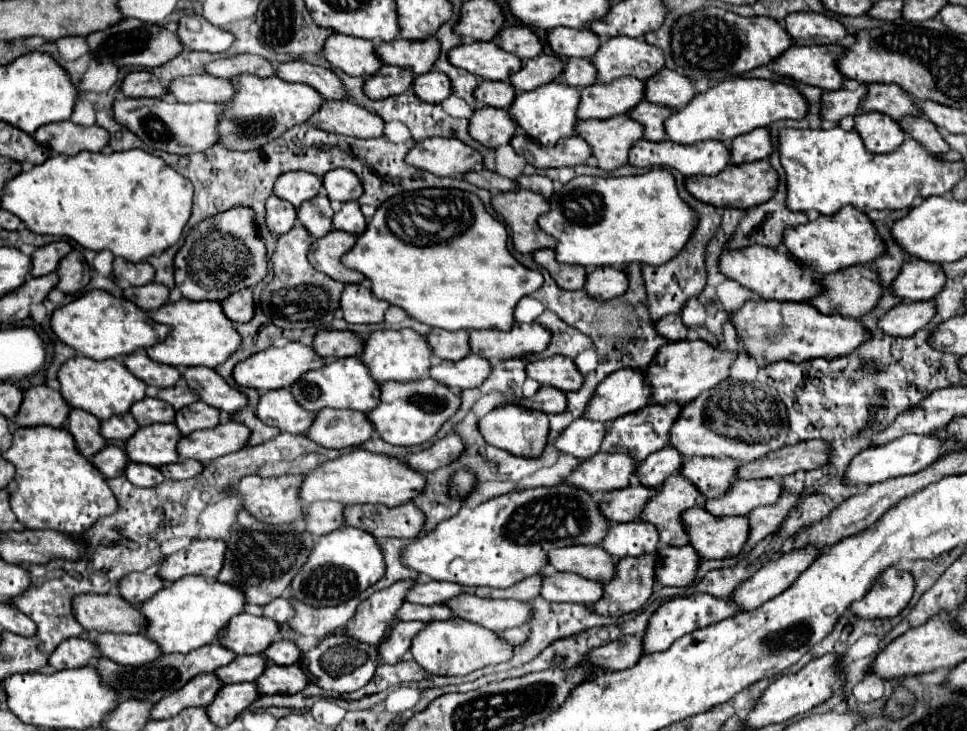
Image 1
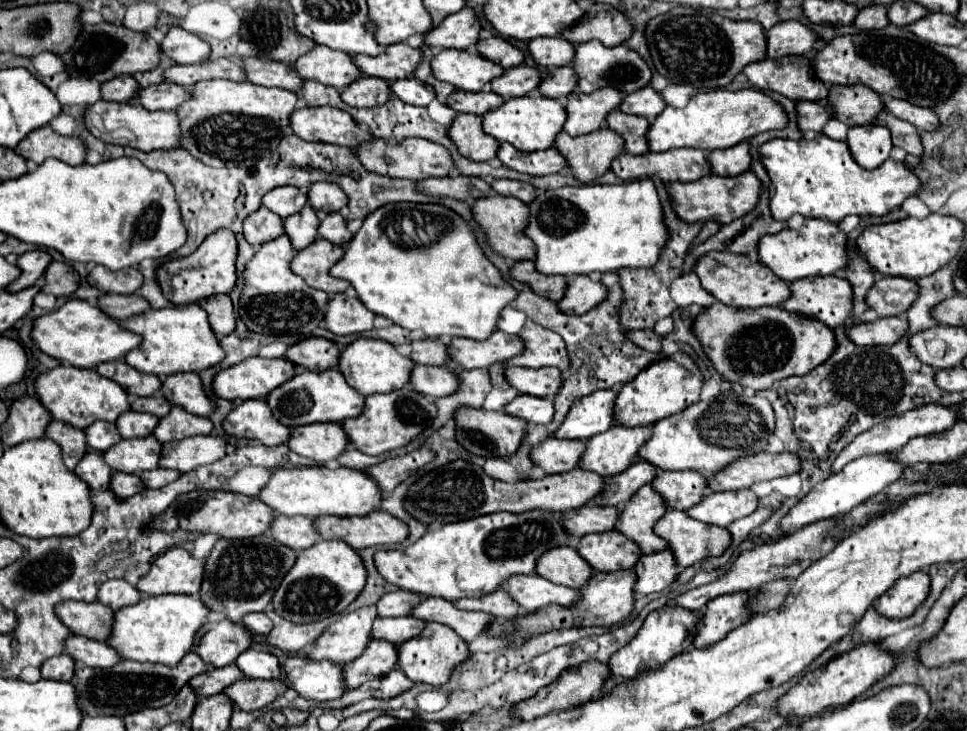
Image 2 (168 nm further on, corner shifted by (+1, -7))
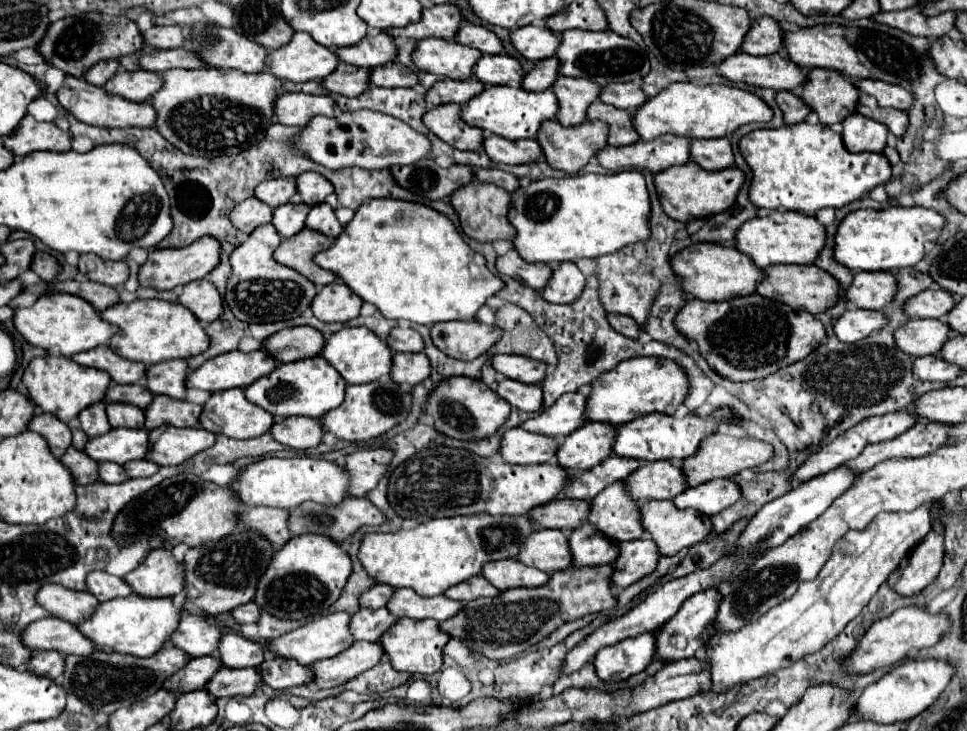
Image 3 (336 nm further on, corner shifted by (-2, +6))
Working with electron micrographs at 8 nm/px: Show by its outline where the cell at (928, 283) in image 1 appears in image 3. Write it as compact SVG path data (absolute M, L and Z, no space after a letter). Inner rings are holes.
M856 272L846 292L848 302L866 310L884 310L896 296L896 276L892 272Z

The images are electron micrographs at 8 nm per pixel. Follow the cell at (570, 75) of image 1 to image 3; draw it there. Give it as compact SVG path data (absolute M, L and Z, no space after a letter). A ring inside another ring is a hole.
M556 56L536 62L534 70L524 76L522 88L532 90L532 92L540 92L540 90L550 88L554 84L554 80L558 78L558 68L560 68L560 60Z

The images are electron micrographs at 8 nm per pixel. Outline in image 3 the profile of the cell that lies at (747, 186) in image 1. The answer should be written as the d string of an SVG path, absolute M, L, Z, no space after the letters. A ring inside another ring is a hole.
M686 162L682 166L674 166L656 174L654 184L656 184L664 212L674 220L690 222L692 218L706 218L728 210L736 202L736 196L744 180L746 180L746 174L736 166L712 172L712 170L704 170L702 166L696 166L696 162Z

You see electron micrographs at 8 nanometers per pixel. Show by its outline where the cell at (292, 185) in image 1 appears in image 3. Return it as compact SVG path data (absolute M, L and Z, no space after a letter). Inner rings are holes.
M274 178L256 186L256 198L266 202L270 208L288 204L296 194L296 180L292 178Z

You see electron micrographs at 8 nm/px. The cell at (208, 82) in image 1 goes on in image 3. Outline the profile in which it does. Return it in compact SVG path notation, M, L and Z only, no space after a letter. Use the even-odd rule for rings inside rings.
M122 68L116 74L116 78L106 82L104 90L110 92L110 94L118 94L118 96L132 100L132 102L146 102L162 86L164 86L162 76L156 74L156 72L148 72L148 70L128 72L128 70Z

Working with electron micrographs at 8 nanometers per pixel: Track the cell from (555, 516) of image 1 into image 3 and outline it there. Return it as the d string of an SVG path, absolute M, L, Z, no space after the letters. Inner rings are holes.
M470 514L434 518L416 528L398 530L392 534L366 534L360 542L358 558L366 572L378 582L390 584L394 588L408 586L420 596L438 596L444 594L444 590L450 586L478 576L484 562L516 558L524 538L536 530L540 530L540 526L536 526L528 514Z

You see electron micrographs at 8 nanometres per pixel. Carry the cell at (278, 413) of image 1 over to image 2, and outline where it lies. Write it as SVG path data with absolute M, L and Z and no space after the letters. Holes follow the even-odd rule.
M263 399L241 401L223 421L223 431L237 439L259 441L261 445L281 445L289 439L289 427L277 423Z

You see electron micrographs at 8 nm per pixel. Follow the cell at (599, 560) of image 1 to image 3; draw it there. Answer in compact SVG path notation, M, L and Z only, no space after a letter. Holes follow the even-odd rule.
M538 530L530 534L520 548L518 560L526 566L540 568L548 574L572 566L572 554L568 552L568 538L560 530Z

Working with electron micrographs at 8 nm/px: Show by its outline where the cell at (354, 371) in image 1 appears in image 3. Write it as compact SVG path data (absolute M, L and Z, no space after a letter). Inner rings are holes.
M314 356L306 360L296 360L290 364L280 364L272 374L256 380L252 386L248 386L246 398L264 410L268 410L274 416L310 416L320 418L328 410L340 406L344 402L344 388L346 382L336 374L336 368L332 364L324 362L324 358Z

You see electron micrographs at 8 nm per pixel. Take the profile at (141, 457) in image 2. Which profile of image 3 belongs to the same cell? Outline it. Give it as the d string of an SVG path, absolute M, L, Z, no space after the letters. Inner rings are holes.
M112 428L108 434L90 438L86 444L86 454L98 462L116 462L126 464L130 460L144 458L148 452L148 430L130 430L130 428Z

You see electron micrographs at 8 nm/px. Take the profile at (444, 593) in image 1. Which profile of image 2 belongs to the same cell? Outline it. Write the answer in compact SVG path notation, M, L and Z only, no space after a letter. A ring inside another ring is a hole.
M391 591L385 593L377 601L377 615L379 617L401 617L409 615L409 607L419 603L419 595L409 595L409 591Z

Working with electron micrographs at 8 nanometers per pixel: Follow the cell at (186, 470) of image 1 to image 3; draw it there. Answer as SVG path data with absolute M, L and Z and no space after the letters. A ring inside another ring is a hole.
M132 460L128 464L124 464L128 476L132 478L140 478L140 476L152 476L156 474L156 470L160 470L160 466L156 466L156 462L148 462L148 460Z

